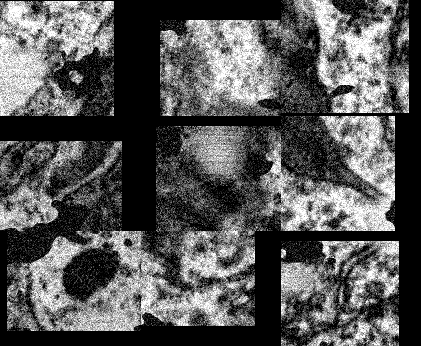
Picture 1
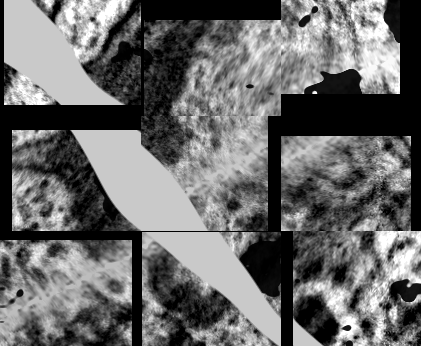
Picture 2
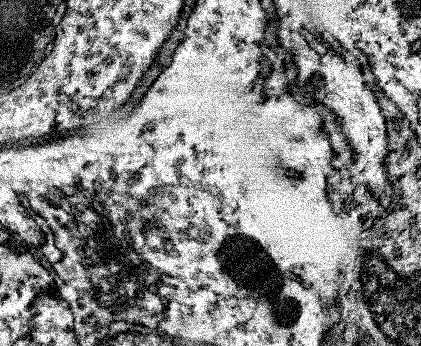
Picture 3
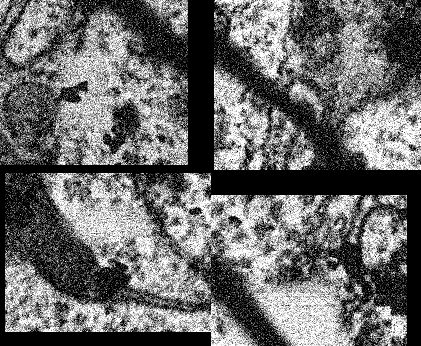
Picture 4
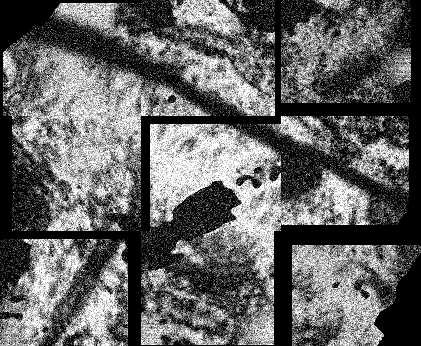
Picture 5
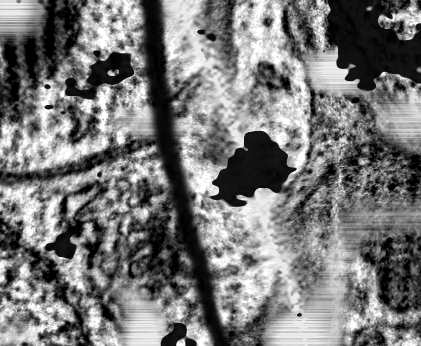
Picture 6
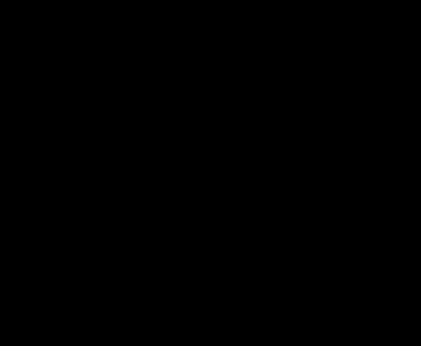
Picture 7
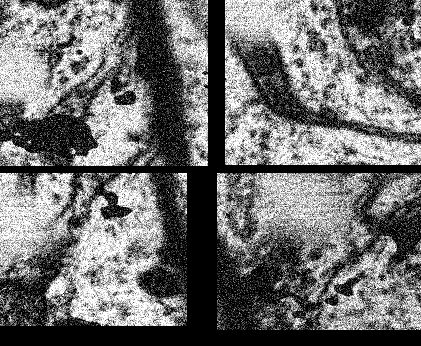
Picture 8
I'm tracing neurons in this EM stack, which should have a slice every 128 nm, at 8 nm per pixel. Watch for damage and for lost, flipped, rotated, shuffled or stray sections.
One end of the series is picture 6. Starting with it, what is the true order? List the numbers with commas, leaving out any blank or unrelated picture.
6, 5, 3, 8, 4, 1, 2

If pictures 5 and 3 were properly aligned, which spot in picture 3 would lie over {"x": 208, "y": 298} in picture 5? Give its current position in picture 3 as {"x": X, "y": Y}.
{"x": 106, "y": 255}

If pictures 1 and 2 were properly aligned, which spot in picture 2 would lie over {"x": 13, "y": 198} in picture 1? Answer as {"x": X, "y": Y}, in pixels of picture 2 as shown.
{"x": 403, "y": 219}

